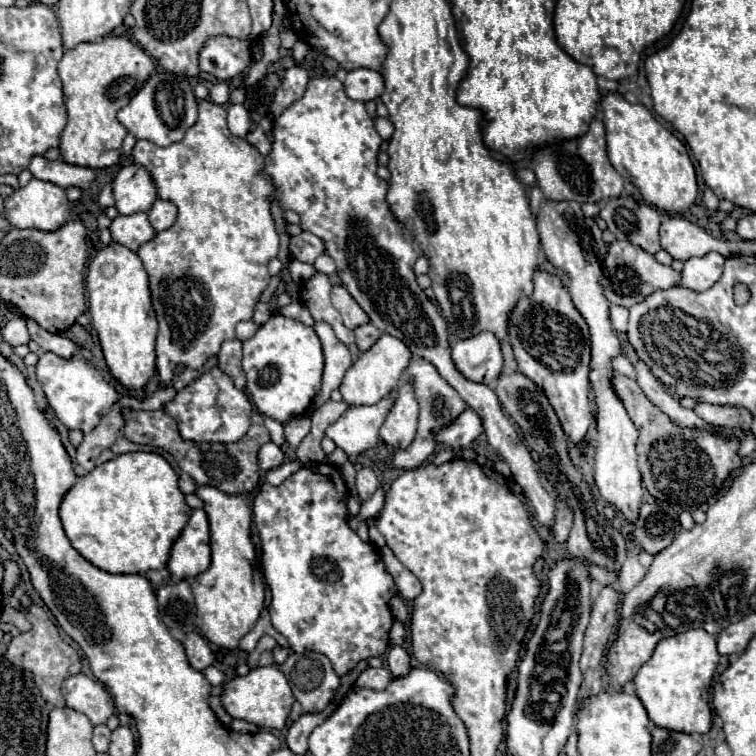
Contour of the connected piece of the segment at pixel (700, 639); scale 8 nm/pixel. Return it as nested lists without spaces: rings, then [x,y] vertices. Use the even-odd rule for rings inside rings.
[[[691,629],[675,637],[661,639],[651,659],[637,671],[635,695],[647,709],[649,719],[657,727],[669,727],[671,731],[707,733],[711,729],[709,687],[719,663],[717,641],[703,629]]]

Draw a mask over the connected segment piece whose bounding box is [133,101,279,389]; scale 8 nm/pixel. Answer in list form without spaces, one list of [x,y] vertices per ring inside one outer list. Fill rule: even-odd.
[[[201,101],[199,103],[199,119],[197,123],[185,133],[185,139],[179,141],[179,143],[171,143],[169,147],[157,147],[155,143],[149,143],[149,141],[137,141],[135,149],[133,149],[133,161],[141,167],[151,167],[151,175],[153,175],[153,181],[155,181],[155,187],[157,187],[157,193],[161,199],[165,201],[171,201],[177,205],[177,221],[171,229],[165,229],[163,233],[157,233],[155,239],[151,239],[149,243],[141,245],[137,255],[141,257],[143,261],[143,267],[149,275],[149,285],[151,285],[151,297],[153,297],[153,307],[157,311],[157,321],[159,321],[159,335],[157,335],[157,371],[159,371],[159,377],[165,385],[175,385],[177,389],[183,389],[185,385],[189,385],[195,377],[197,377],[197,369],[211,357],[211,355],[217,355],[219,353],[219,347],[223,341],[227,339],[233,339],[235,337],[235,325],[243,319],[251,319],[253,315],[253,309],[255,309],[255,303],[259,301],[259,295],[265,291],[267,283],[269,283],[269,271],[267,271],[267,265],[271,259],[277,257],[277,251],[279,251],[279,235],[275,233],[275,223],[273,223],[273,217],[271,217],[271,211],[269,211],[269,201],[267,201],[267,195],[271,193],[271,183],[267,177],[259,175],[261,167],[263,167],[263,157],[259,155],[259,151],[253,147],[251,151],[251,145],[241,139],[241,137],[233,137],[227,129],[227,111],[221,107],[221,105],[215,105],[211,101]],[[175,365],[185,365],[187,369],[183,371],[181,377],[173,377],[173,369]]]

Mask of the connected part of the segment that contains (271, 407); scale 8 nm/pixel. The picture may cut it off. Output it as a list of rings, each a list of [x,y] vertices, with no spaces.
[[[277,313],[271,315],[267,323],[259,325],[257,333],[243,343],[243,371],[247,375],[247,391],[249,391],[255,407],[261,415],[273,417],[281,423],[291,421],[293,417],[305,413],[311,407],[315,395],[321,389],[323,365],[325,365],[323,347],[321,347],[321,341],[319,341],[317,333],[313,331],[313,327],[303,325],[297,319],[277,315]]]

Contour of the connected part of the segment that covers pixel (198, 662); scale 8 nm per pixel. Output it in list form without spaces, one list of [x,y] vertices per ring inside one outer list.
[[[189,633],[185,639],[183,639],[183,647],[185,647],[185,653],[187,653],[187,659],[191,663],[193,669],[197,671],[203,671],[205,667],[209,667],[213,663],[213,655],[211,655],[211,649],[207,645],[207,641],[199,635],[199,633]]]

